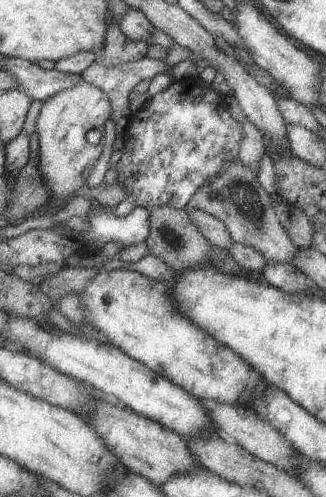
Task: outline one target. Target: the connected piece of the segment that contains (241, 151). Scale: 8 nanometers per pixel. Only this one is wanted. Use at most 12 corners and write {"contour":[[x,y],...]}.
{"contour":[[248,117],[240,121],[238,161],[254,173],[266,153],[264,137]]}

